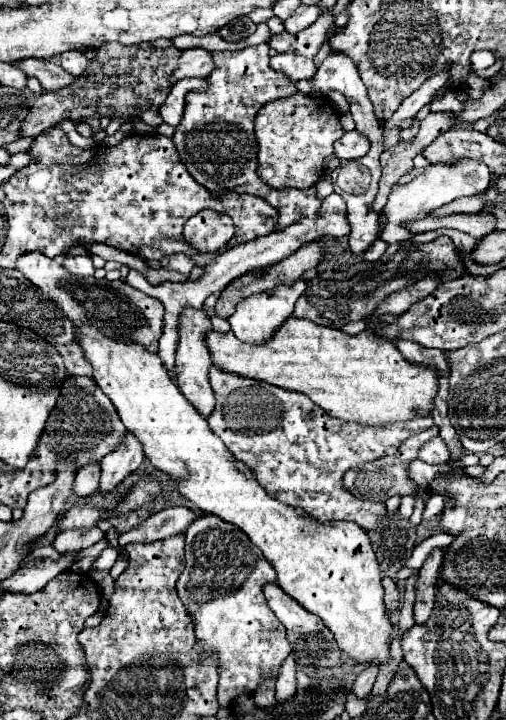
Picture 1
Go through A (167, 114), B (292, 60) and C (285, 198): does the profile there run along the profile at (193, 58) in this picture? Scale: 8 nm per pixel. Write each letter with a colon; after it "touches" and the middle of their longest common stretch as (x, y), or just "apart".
A: touches (188, 77)
B: apart
C: touches (214, 65)

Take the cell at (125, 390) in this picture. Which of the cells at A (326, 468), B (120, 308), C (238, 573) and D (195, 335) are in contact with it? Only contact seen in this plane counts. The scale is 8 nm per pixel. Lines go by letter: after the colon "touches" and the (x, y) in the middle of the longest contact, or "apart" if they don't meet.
A: touches (306, 511)
B: touches (113, 338)
C: touches (249, 539)
D: touches (188, 399)

